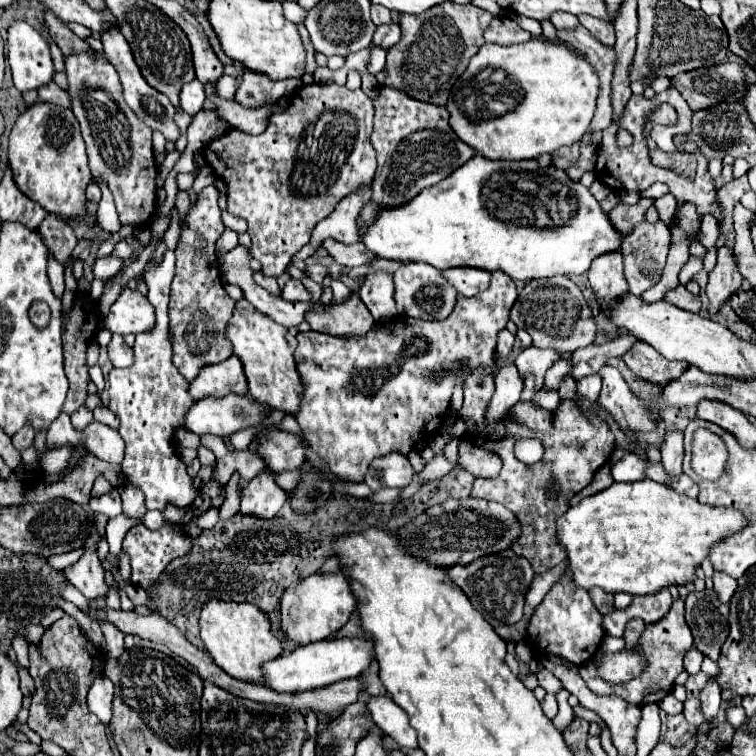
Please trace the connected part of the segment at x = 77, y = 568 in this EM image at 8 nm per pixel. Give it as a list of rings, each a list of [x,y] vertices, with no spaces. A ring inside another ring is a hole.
[[[90,513],[90,535],[84,543],[84,555],[78,559],[78,563],[64,569],[68,581],[88,599],[94,599],[94,597],[104,595],[108,591],[108,587],[104,583],[104,569],[102,569],[100,559],[96,555],[100,533],[94,525],[94,515],[96,513]]]

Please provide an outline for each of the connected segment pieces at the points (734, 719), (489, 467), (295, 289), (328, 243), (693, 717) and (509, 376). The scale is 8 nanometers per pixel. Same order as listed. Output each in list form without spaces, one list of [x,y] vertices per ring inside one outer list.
[[[738,705],[738,707],[730,707],[728,711],[726,711],[726,719],[734,725],[734,727],[742,727],[744,723],[746,723],[746,713],[744,713],[744,709]]]
[[[460,443],[458,463],[474,477],[496,477],[502,471],[502,459],[496,453],[468,443]]]
[[[290,279],[290,281],[284,285],[284,289],[282,289],[282,299],[286,299],[286,301],[310,301],[312,295],[310,295],[310,291],[302,285],[302,281]]]
[[[324,239],[322,241],[322,247],[340,263],[340,265],[346,265],[346,267],[360,267],[360,265],[366,265],[368,261],[374,259],[374,255],[358,241],[358,243],[352,243],[352,245],[344,245],[336,239]]]
[[[686,699],[682,713],[690,725],[698,727],[704,723],[704,715],[700,715],[700,701],[698,699]]]
[[[514,365],[500,367],[494,381],[496,381],[496,391],[486,409],[488,425],[502,421],[508,415],[508,409],[520,401],[520,391],[522,391],[522,379],[520,379],[518,371],[514,369]]]

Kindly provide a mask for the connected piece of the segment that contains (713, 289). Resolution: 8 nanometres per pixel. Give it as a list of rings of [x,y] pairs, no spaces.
[[[720,247],[716,267],[710,271],[710,279],[706,285],[706,295],[708,295],[706,313],[718,315],[720,307],[726,301],[730,301],[730,297],[740,289],[740,285],[742,285],[742,275],[738,273],[732,251],[728,247]]]

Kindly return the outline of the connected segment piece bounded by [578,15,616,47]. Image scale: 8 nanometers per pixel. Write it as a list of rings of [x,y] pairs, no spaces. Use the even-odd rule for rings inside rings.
[[[578,15],[580,23],[604,45],[614,45],[616,37],[614,37],[614,23],[608,21],[608,19],[598,19],[598,17],[592,17],[592,15]]]

